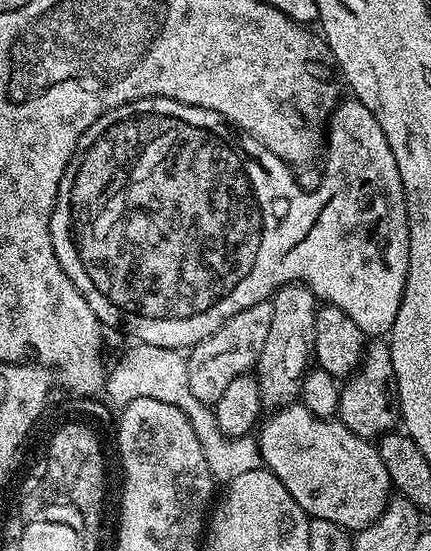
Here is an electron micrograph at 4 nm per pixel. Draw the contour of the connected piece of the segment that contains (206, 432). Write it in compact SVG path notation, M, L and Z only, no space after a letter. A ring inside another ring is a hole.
M136 343L134 347L120 358L115 369L110 369L105 396L112 405L128 404L133 402L133 398L157 398L157 402L169 402L177 406L177 410L181 410L189 418L189 424L197 434L197 442L201 442L201 450L205 450L205 462L209 462L211 476L217 482L222 476L232 480L237 478L237 474L249 474L249 470L257 470L262 465L258 443L251 438L244 439L242 443L228 439L218 428L214 407L201 403L193 390L189 390L187 356L182 351L140 343Z

